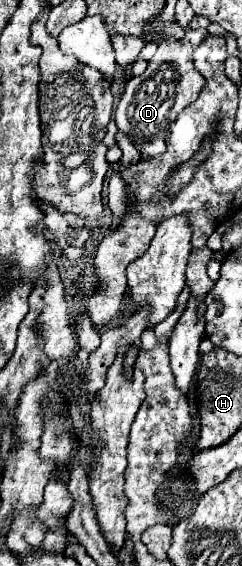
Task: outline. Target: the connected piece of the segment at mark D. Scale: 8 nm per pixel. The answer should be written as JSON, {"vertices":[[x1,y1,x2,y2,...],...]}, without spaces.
{"vertices":[[187,28,185,38,181,38,179,42,163,40,155,56,151,58,147,70,141,76,133,76,127,82,125,92,115,110,115,124,123,134,127,134,127,138,141,152,143,158,167,152,169,126,173,124,177,114,197,98,205,80,203,76,199,76,199,72,195,72,193,52,207,36,209,36,207,30]]}

